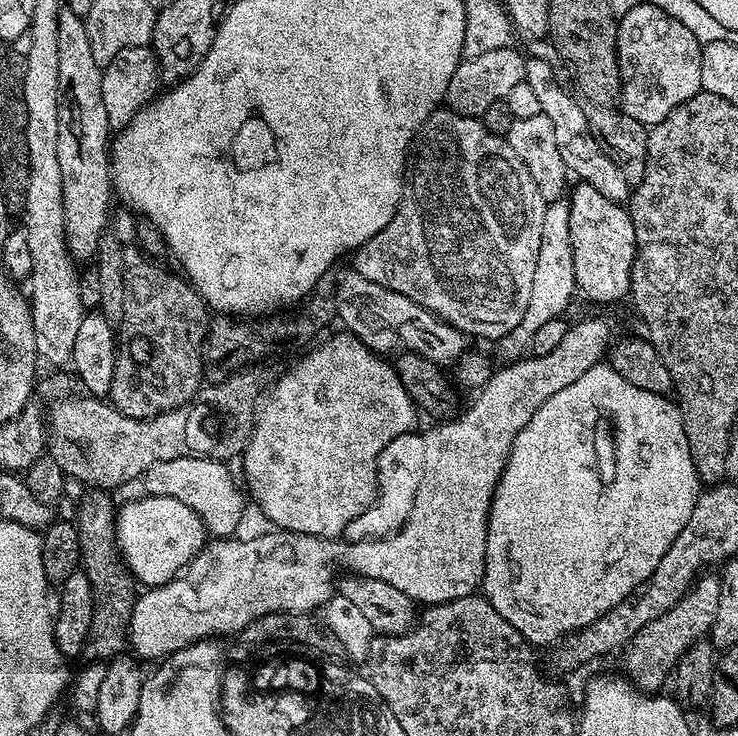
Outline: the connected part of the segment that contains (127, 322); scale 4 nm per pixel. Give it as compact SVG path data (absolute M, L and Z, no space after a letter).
M139 247L124 248L125 314L118 325L114 378L107 395L112 407L139 420L189 404L200 391L210 331L210 309L191 283L144 259Z

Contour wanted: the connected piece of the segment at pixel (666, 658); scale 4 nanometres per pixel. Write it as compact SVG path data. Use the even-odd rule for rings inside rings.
M708 570L697 576L695 584L673 608L666 610L666 614L654 618L654 622L642 626L642 630L638 630L638 634L634 634L634 638L628 641L622 652L623 675L640 691L649 694L659 693L663 689L660 687L667 680L669 683L676 663L684 657L686 650L711 633L714 617L718 611L718 597L721 594L720 577L715 571Z

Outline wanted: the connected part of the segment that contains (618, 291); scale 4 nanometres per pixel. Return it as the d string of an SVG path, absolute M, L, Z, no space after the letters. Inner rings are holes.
M577 183L570 192L570 246L574 254L577 289L598 304L612 304L632 290L632 267L636 257L634 222L623 203L606 198L594 186Z

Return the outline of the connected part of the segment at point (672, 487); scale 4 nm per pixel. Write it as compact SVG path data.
M601 362L595 364L593 368L586 370L586 374L582 374L582 378L578 378L573 384L566 386L566 390L558 390L558 394L554 394L554 398L550 398L545 402L536 411L534 418L530 418L530 422L526 422L526 426L520 431L518 438L514 442L512 453L508 456L508 463L504 466L502 478L498 482L495 494L492 495L492 509L488 515L488 533L486 534L486 558L484 559L484 582L482 585L483 595L488 597L489 602L494 606L494 610L498 610L498 614L502 614L502 618L506 618L506 622L510 622L510 626L514 626L514 630L518 630L523 634L529 644L539 646L539 644L553 643L552 645L555 645L557 642L560 642L555 642L555 640L560 640L563 636L564 639L571 637L572 633L577 632L579 628L590 626L590 622L602 618L602 614L606 614L614 606L618 606L618 602L622 602L630 593L636 591L647 580L648 575L658 566L658 562L662 562L666 550L670 550L674 538L678 538L678 534L682 534L682 526L686 526L686 522L690 522L690 514L694 510L696 500L700 497L701 491L702 481L700 475L696 472L694 458L690 458L690 446L686 442L686 430L682 426L679 407L667 395L659 392L651 392L650 390L642 390L638 386L634 386L632 382L626 382L626 378L617 376L616 371L607 363Z

